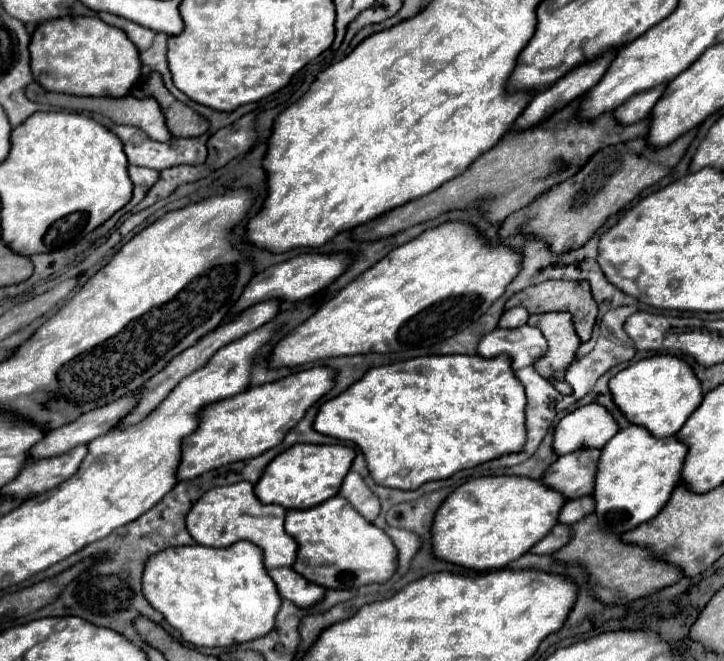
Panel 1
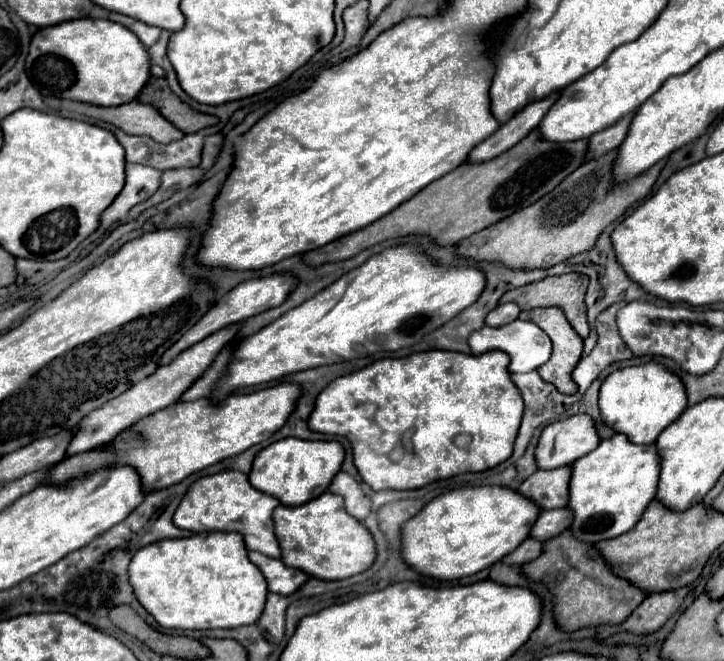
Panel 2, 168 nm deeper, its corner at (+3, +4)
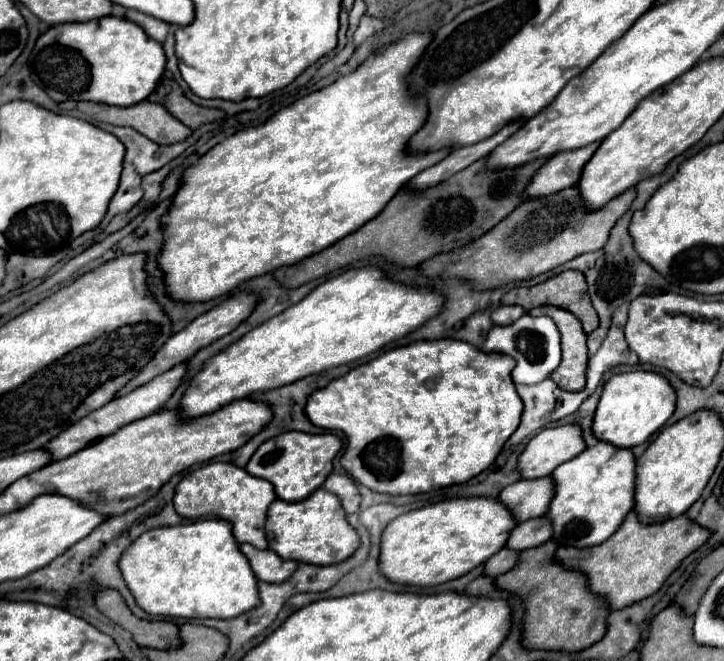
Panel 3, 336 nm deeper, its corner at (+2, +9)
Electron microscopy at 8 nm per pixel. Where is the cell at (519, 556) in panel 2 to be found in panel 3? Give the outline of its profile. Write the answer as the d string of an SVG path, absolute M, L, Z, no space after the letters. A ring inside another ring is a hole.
M501 548L497 554L493 554L487 562L485 562L485 576L487 578L497 578L499 574L511 570L511 564L515 564L515 556L519 552L509 550L509 548Z

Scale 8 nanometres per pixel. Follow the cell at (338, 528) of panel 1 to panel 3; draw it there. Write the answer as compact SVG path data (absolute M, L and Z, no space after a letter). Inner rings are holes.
M325 488L315 490L309 498L301 502L275 500L267 510L265 536L269 548L279 554L283 560L307 562L317 566L331 566L343 562L359 546L357 532L347 524L345 512L339 504L339 498Z

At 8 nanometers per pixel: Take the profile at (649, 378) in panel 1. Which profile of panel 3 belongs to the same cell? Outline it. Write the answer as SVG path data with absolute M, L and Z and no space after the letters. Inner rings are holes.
M625 372L613 376L601 394L597 404L597 412L593 418L593 434L597 440L609 442L617 448L633 448L647 442L675 412L675 392L671 392L671 384L657 372Z

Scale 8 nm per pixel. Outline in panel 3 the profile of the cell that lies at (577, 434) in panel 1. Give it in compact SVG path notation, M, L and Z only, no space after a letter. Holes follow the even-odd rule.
M575 424L545 428L529 440L519 456L519 472L523 480L535 480L551 476L553 470L581 454L585 442L581 430Z

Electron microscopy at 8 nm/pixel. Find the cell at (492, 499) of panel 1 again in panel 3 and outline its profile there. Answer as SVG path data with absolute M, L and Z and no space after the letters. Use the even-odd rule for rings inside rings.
M457 498L397 516L381 534L379 572L401 586L439 586L455 580L499 552L515 528L493 498Z

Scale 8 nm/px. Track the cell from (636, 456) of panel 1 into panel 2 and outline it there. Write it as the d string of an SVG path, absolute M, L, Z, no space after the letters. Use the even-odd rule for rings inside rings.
M614 433L610 439L600 441L600 445L584 455L582 459L574 461L574 477L570 479L570 509L574 511L574 521L570 525L572 533L580 537L582 541L598 543L606 537L618 537L626 533L630 527L634 527L648 503L656 497L658 491L658 479L660 479L660 459L658 459L658 449L656 445L636 445L632 443L626 435Z

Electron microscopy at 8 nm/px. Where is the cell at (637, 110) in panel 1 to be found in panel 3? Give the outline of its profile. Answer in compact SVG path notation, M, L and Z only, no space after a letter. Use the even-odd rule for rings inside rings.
M595 142L595 144L583 146L575 152L563 152L563 154L553 156L551 160L547 160L535 172L531 184L525 188L525 200L543 198L543 196L559 192L563 188L569 188L571 184L577 184L585 162L589 160L589 156L593 156L597 146L599 144Z

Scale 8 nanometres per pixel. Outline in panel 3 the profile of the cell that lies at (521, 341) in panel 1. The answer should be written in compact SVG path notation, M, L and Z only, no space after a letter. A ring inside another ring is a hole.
M523 314L517 322L509 326L493 326L491 332L485 338L483 352L499 352L509 354L515 358L517 366L513 370L513 382L515 384L539 384L541 380L549 378L549 374L559 366L561 362L561 344L559 344L559 330L555 322L549 316L533 318L529 314Z

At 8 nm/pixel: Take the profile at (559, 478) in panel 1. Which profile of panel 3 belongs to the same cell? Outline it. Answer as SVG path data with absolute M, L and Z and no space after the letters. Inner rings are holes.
M537 478L537 480L519 480L501 490L499 502L513 514L517 522L525 522L547 512L547 506L555 494L553 480Z

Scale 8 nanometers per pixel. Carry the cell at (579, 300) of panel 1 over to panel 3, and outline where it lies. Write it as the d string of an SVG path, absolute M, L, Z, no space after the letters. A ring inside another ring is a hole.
M567 270L567 272L561 272L553 278L549 278L547 282L543 284L537 284L533 288L513 288L509 290L501 304L519 304L525 312L529 312L531 308L537 308L537 306L545 306L545 304L551 304L551 306L557 306L557 308L563 308L563 310L569 310L573 312L581 322L583 322L583 330L589 334L597 328L599 320L597 320L597 312L591 304L591 298L587 294L587 282L585 282L585 276L577 270Z

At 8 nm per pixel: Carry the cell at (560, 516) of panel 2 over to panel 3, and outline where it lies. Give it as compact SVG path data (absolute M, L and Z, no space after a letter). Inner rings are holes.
M535 518L535 520L527 520L527 524L517 524L513 528L513 532L509 534L507 540L507 548L517 548L519 550L527 550L533 546L539 546L543 542L551 540L551 524L547 518Z

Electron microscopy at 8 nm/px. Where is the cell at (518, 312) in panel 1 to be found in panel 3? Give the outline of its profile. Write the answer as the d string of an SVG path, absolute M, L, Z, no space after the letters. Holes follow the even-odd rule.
M499 306L493 310L491 320L497 326L507 326L507 324L513 324L515 320L519 320L519 316L523 316L523 314L525 314L525 310L521 306Z

